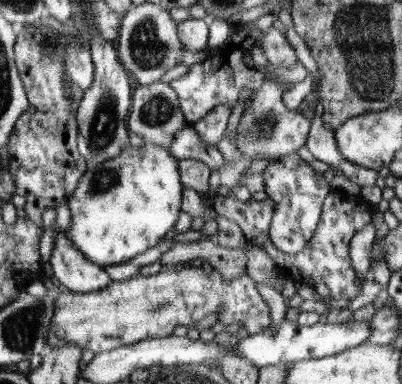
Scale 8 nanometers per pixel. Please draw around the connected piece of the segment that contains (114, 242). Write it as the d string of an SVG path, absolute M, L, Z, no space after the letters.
M154 143L128 145L117 157L97 163L85 171L79 185L72 191L72 196L68 197L71 226L66 236L89 261L102 268L134 259L160 243L167 231L174 227L183 204L184 185L180 179L179 160L171 155L169 148Z

